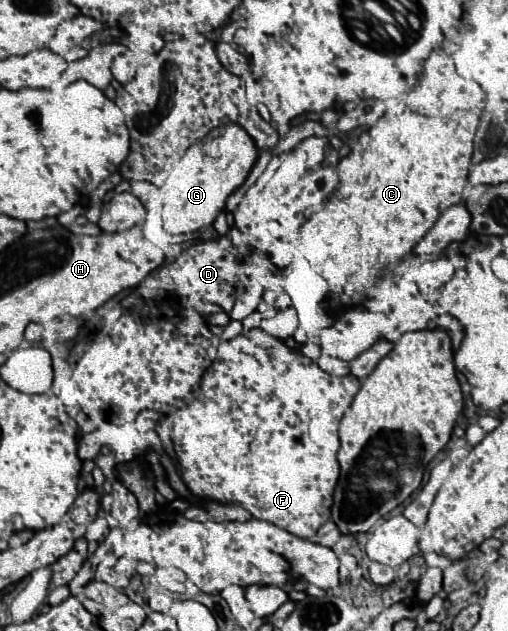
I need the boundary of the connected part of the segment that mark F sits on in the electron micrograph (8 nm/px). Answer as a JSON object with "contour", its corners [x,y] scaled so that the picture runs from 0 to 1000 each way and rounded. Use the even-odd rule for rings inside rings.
{"contour":[[[494,523],[494,526],[478,526],[470,532],[463,532],[459,539],[435,542],[431,545],[431,564],[427,571],[411,580],[411,586],[404,590],[380,634],[356,647],[348,653],[348,666],[341,675],[341,700],[344,700],[344,716],[360,745],[360,761],[368,767],[368,773],[396,792],[423,792],[423,796],[463,796],[474,799],[494,818],[533,827],[589,853],[616,853],[624,837],[632,830],[640,830],[652,821],[652,799],[656,799],[656,773],[663,767],[667,758],[667,732],[663,732],[663,704],[667,704],[667,691],[663,691],[663,675],[667,666],[675,659],[675,653],[687,647],[695,628],[703,624],[711,605],[699,596],[652,596],[644,590],[636,590],[620,571],[596,564],[593,558],[577,558],[569,555],[553,539],[530,532],[518,523]]]}

